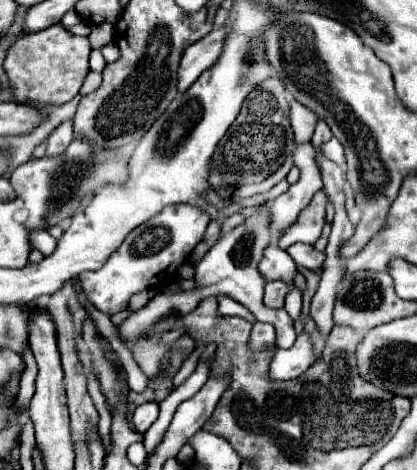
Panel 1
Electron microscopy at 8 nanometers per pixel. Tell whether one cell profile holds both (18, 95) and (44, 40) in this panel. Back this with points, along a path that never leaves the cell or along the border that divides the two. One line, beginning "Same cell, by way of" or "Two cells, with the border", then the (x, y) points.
Same cell, by way of (21, 92), (16, 81)

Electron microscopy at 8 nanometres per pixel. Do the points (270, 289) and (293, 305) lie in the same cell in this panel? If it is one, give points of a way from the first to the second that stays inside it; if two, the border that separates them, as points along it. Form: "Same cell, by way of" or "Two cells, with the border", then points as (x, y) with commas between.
Two cells, with the border (283, 309), (285, 304), (285, 297), (289, 294), (289, 291), (292, 289), (293, 286)

